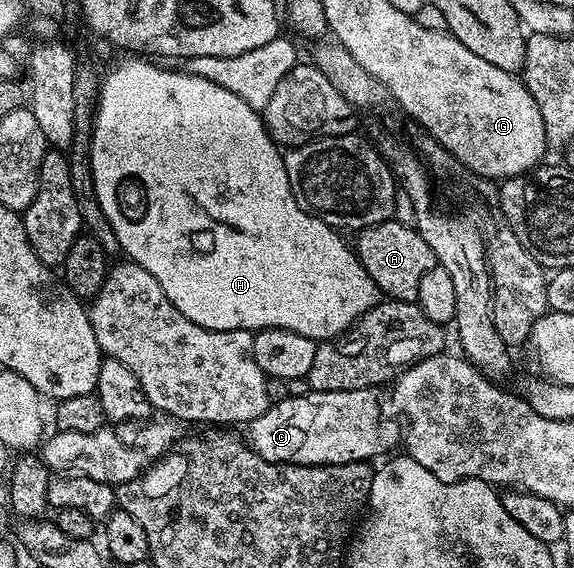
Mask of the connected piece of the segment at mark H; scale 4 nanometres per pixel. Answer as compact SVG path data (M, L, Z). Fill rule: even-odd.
M128 54L123 58L125 60L118 61L108 73L104 72L100 81L100 97L97 99L96 117L93 118L92 151L89 154L94 193L102 213L117 235L121 253L131 263L154 274L166 298L170 298L170 302L174 302L174 306L178 306L178 310L182 310L190 322L198 322L198 326L219 332L281 328L319 342L340 336L375 304L380 303L380 287L374 278L370 278L370 274L366 274L353 245L349 241L347 244L340 237L343 235L327 219L301 208L294 198L281 149L273 142L264 125L264 117L257 109L246 106L238 94L230 94L230 90L222 90L222 86L206 82L206 78L191 76L183 70L175 72L172 68L159 68L156 65L159 63L140 54Z

